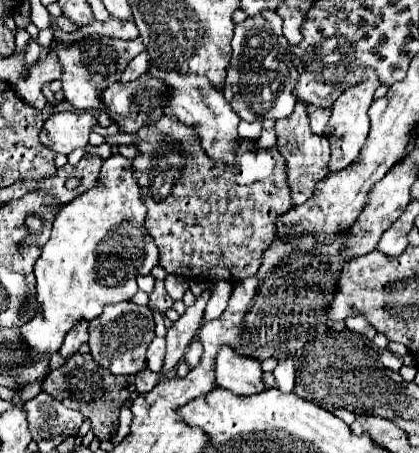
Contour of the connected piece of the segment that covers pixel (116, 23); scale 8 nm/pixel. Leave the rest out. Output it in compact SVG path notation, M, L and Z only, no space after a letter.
M110 16L106 22L92 22L84 28L80 28L78 32L72 32L72 34L66 34L66 32L58 32L58 28L54 30L54 38L60 38L60 40L66 40L66 44L70 44L70 40L80 40L88 34L106 34L106 36L114 36L114 38L136 38L140 32L138 32L138 26L134 24L134 20L120 20L120 18L114 18Z

